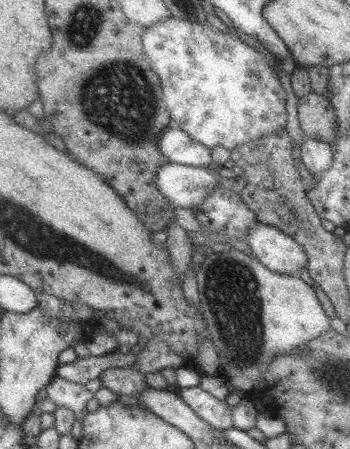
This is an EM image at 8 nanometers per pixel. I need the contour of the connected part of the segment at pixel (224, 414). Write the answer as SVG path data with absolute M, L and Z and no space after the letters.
M199 386L180 388L181 400L209 426L224 431L232 427L231 406L222 404L212 394L202 390Z

